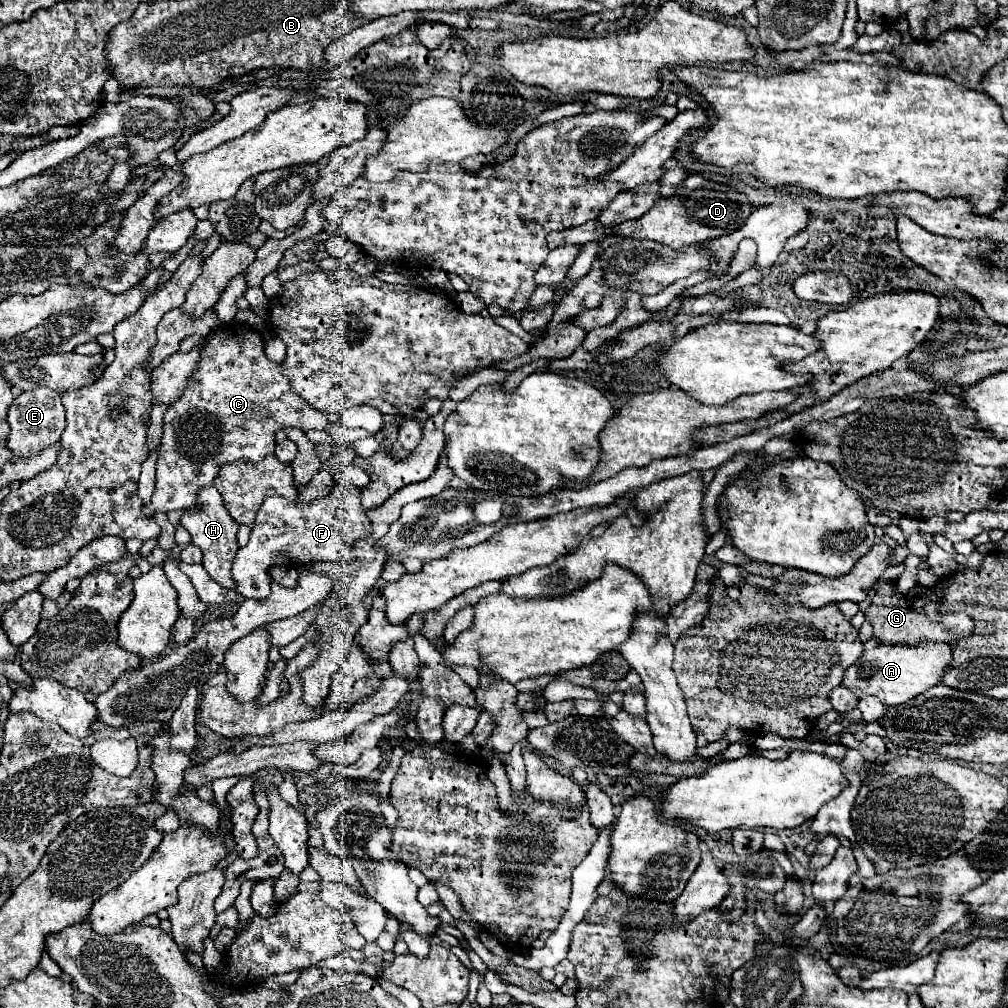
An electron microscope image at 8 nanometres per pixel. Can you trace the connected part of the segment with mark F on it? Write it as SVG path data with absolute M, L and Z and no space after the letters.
M332 483L328 489L326 497L314 499L308 505L300 505L300 501L288 501L284 497L268 497L264 499L262 507L256 513L256 521L252 527L250 543L246 547L240 547L234 565L232 565L232 577L236 581L236 591L242 597L252 597L252 599L262 599L270 594L271 579L268 569L272 565L284 565L284 567L302 567L306 563L316 563L316 561L344 561L350 563L354 561L354 543L360 539L370 537L370 519L366 515L368 511L362 507L362 487L356 485L342 485L342 483Z

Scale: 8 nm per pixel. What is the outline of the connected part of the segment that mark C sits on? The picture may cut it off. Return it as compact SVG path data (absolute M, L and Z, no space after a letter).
M240 323L220 325L204 339L198 371L164 415L164 433L156 463L156 491L152 503L144 505L142 511L146 517L152 517L156 511L190 509L198 503L200 489L214 485L222 465L232 461L262 461L266 453L274 453L276 431L288 427L326 431L332 421L342 421L350 429L360 427L378 433L384 425L384 415L366 403L354 407L354 415L336 415L332 419L328 413L318 413L318 409L312 409L292 391L282 365L266 357L264 343L252 329Z

